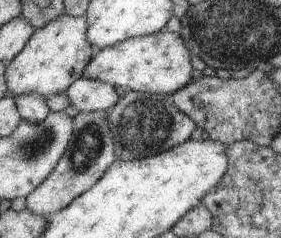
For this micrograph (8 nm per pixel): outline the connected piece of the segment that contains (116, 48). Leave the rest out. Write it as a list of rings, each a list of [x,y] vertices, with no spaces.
[[[163,28],[153,34],[131,37],[122,43],[99,50],[82,70],[82,76],[113,85],[124,92],[172,95],[178,88],[193,80],[193,70],[191,54],[182,41],[182,36]]]

